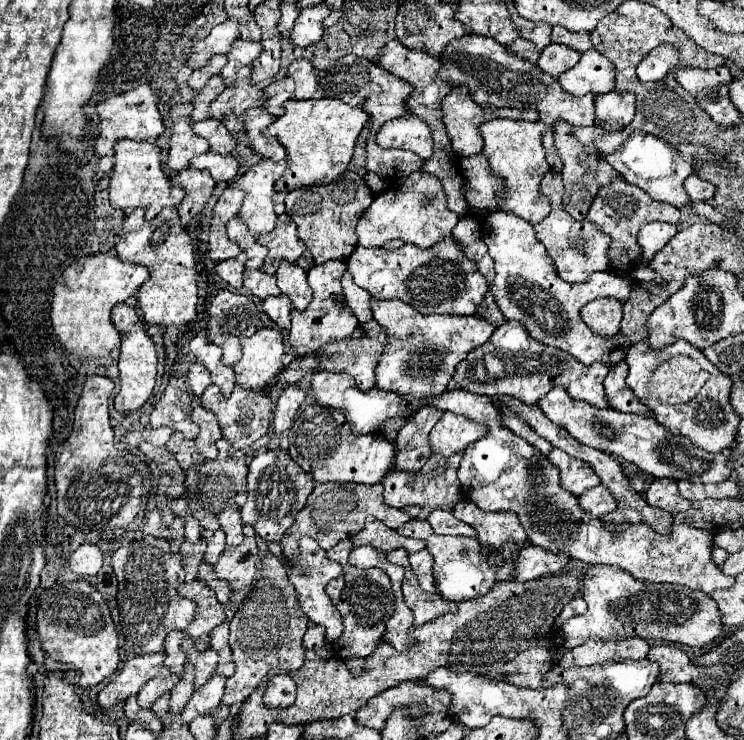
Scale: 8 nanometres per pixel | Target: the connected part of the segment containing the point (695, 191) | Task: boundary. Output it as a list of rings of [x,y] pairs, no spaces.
[[[690,174],[684,182],[684,188],[692,200],[710,200],[714,196],[714,186],[696,174]]]

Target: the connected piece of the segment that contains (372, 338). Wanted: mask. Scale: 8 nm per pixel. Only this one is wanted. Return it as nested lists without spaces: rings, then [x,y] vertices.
[[[370,320],[360,324],[352,336],[326,344],[318,352],[332,356],[330,362],[324,362],[324,370],[350,374],[360,390],[370,390],[374,386],[374,370],[378,358],[386,344],[388,336],[384,328],[378,326],[376,320]]]

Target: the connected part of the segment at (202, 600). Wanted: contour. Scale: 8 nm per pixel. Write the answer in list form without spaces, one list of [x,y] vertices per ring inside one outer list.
[[[194,580],[188,584],[182,582],[178,586],[178,594],[194,600],[198,606],[194,620],[182,632],[194,640],[194,646],[198,650],[208,650],[210,648],[210,640],[208,640],[210,632],[216,626],[220,626],[226,618],[224,606],[216,600],[216,596],[206,588],[206,584],[202,580]]]

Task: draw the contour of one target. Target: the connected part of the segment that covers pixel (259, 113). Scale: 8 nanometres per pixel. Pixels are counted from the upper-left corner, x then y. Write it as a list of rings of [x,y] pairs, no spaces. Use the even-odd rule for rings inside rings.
[[[258,106],[258,108],[250,108],[248,112],[244,112],[244,134],[248,138],[254,138],[262,132],[262,128],[266,128],[268,124],[274,122],[274,116],[268,116],[266,108]]]

